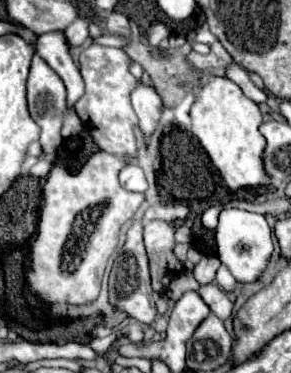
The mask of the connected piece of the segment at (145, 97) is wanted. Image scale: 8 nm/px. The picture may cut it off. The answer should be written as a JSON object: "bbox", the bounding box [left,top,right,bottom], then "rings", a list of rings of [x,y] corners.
{"bbox":[131,82,163,136],"rings":[[[139,82],[139,86],[131,92],[131,102],[133,102],[135,114],[139,116],[139,128],[141,128],[143,136],[149,136],[155,130],[159,116],[163,112],[161,96],[157,94],[157,90],[151,84]]]}

